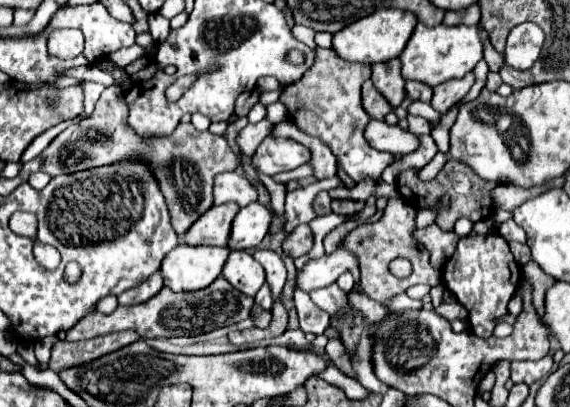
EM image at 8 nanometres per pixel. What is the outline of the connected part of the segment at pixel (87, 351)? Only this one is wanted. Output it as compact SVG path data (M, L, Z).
M116 332L116 334L106 334L98 336L94 340L84 340L84 342L66 342L60 340L54 350L52 358L48 362L48 368L60 372L60 368L74 368L74 364L86 364L90 360L96 360L108 352L120 350L132 342L136 342L140 336L136 332Z

